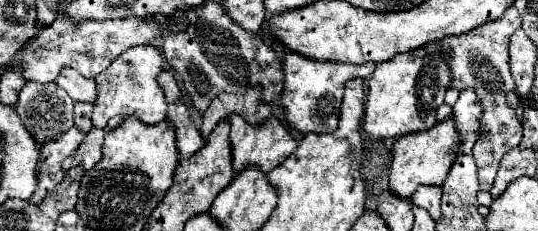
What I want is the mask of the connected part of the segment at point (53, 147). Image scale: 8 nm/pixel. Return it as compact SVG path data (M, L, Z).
M74 126L70 128L60 140L44 144L40 148L42 156L38 160L38 188L34 190L34 194L30 196L32 204L40 204L44 200L44 196L62 182L64 172L60 168L60 164L74 154L74 150L80 146L80 142L84 140L84 134Z

